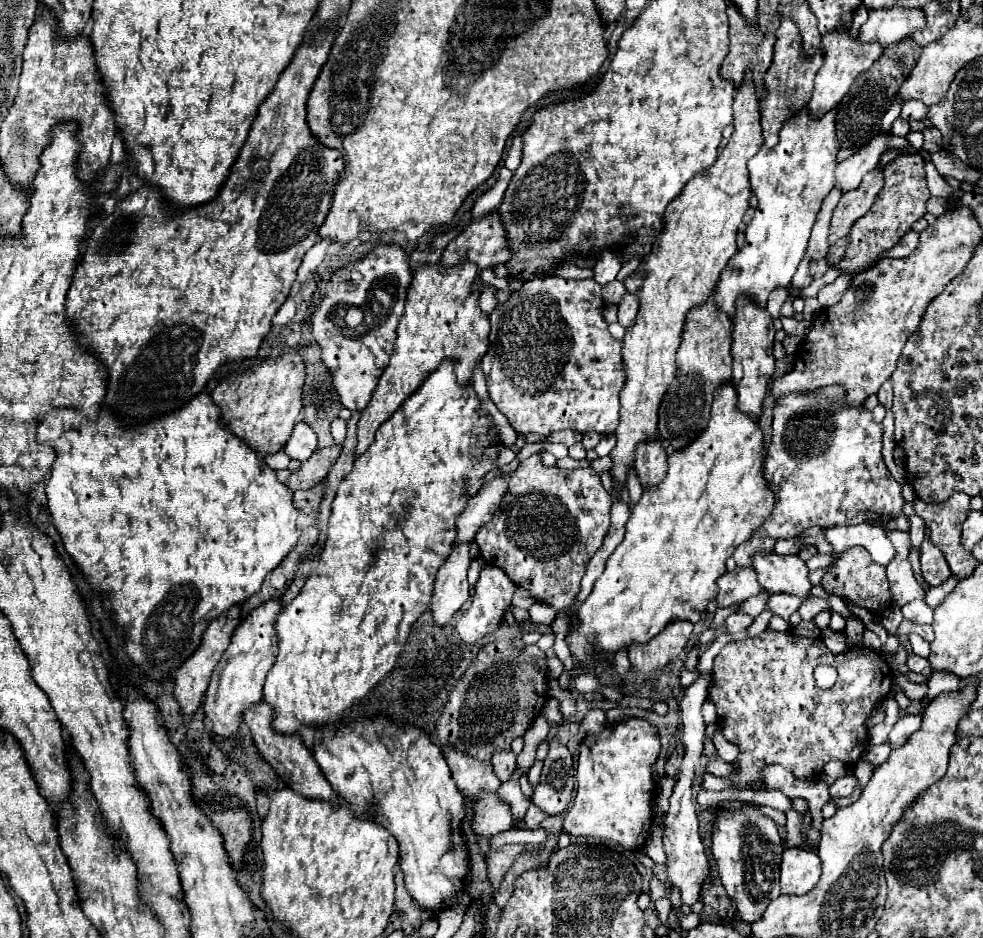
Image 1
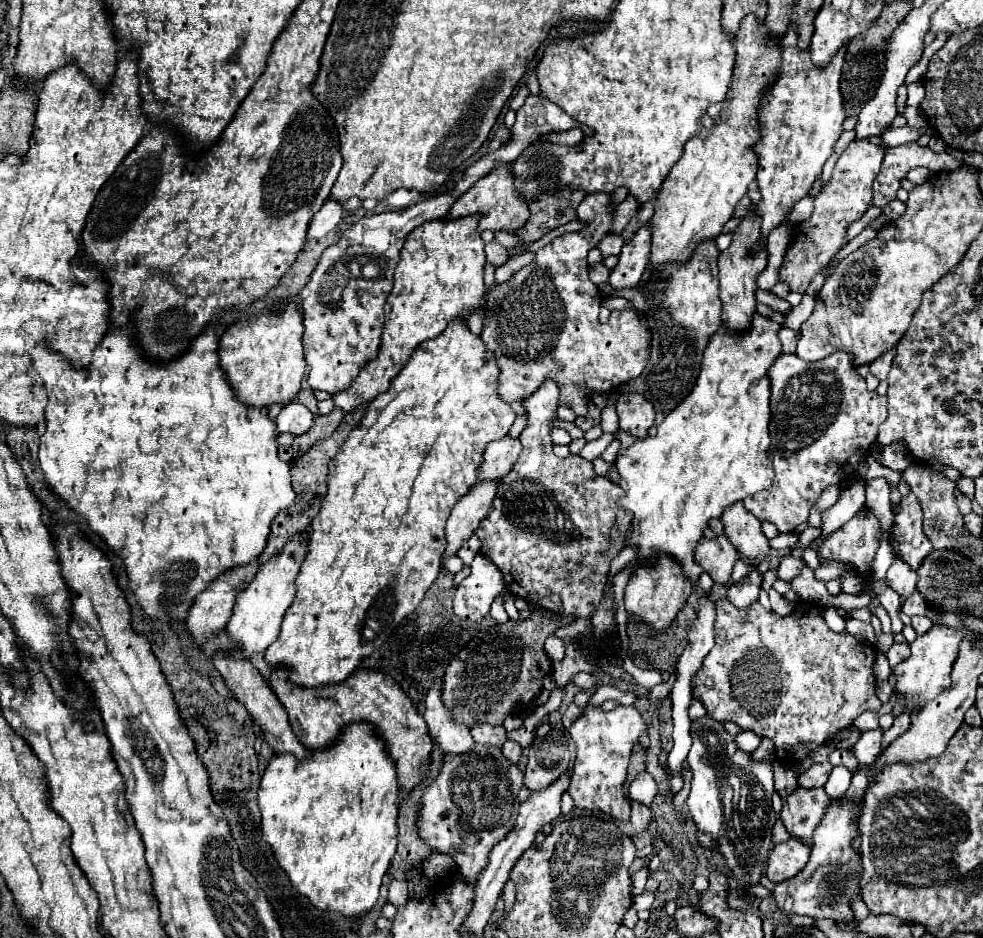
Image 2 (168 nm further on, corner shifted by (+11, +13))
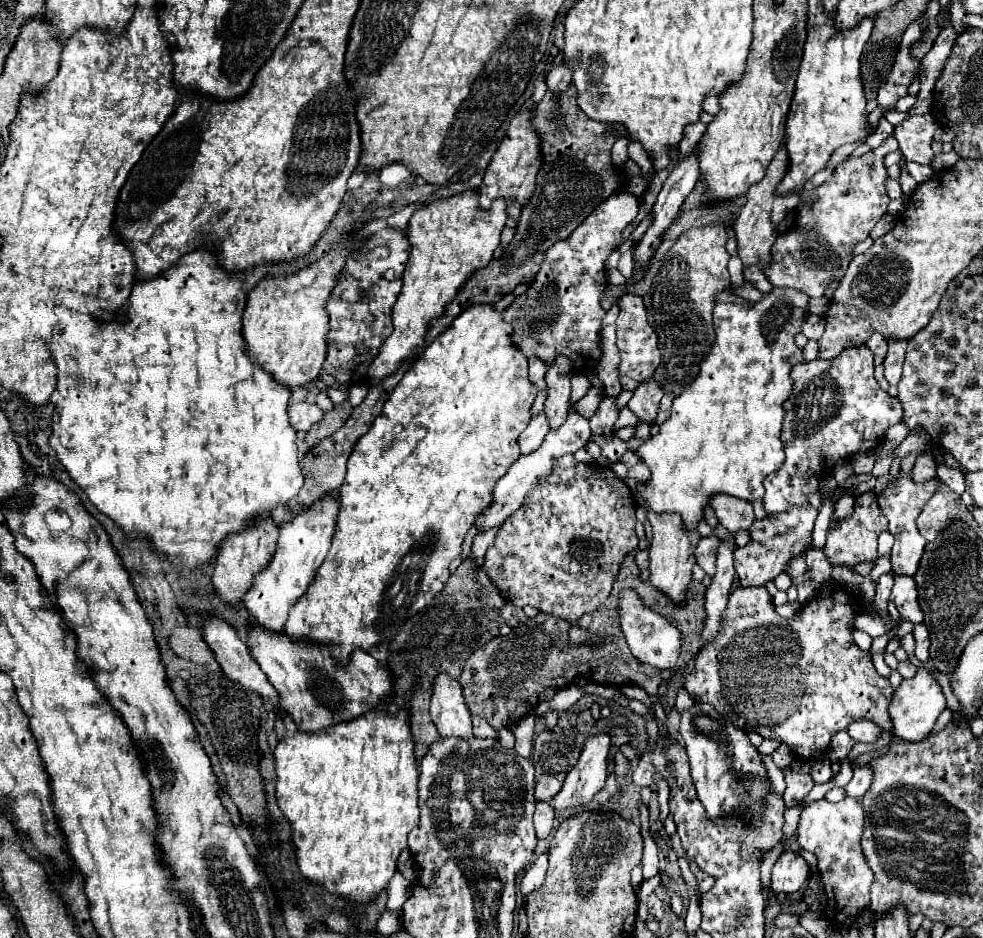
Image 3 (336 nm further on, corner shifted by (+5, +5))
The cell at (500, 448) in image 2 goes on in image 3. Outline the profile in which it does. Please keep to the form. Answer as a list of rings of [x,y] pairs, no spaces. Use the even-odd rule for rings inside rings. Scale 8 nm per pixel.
[[[545,411],[537,413],[531,417],[531,423],[527,425],[527,429],[521,433],[519,437],[519,445],[521,445],[521,453],[531,453],[535,449],[539,449],[539,445],[543,443],[545,435],[549,433],[549,423],[547,423],[547,415]]]

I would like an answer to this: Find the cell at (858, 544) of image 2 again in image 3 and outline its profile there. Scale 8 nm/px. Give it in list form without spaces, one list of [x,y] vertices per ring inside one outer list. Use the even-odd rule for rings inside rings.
[[[873,491],[863,493],[861,497],[855,499],[855,509],[853,513],[837,521],[827,535],[827,545],[825,545],[825,555],[831,565],[859,565],[863,561],[873,561],[877,559],[877,537],[881,531],[887,529],[887,519],[879,509],[877,495]]]

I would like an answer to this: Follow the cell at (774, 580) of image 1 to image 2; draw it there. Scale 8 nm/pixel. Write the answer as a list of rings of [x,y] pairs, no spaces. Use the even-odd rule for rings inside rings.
[[[735,503],[725,511],[721,517],[725,525],[727,539],[737,547],[741,557],[753,561],[753,559],[765,559],[771,553],[769,541],[761,531],[761,523],[745,511],[743,503]]]

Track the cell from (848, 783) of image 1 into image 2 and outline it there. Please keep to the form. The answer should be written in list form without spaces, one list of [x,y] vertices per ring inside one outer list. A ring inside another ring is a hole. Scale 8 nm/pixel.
[[[829,761],[811,765],[811,769],[807,769],[807,771],[803,771],[803,773],[799,775],[799,785],[805,787],[805,789],[823,787],[825,781],[827,781],[827,777],[829,777],[829,773],[831,773],[831,769],[833,769],[833,765],[831,765]]]

